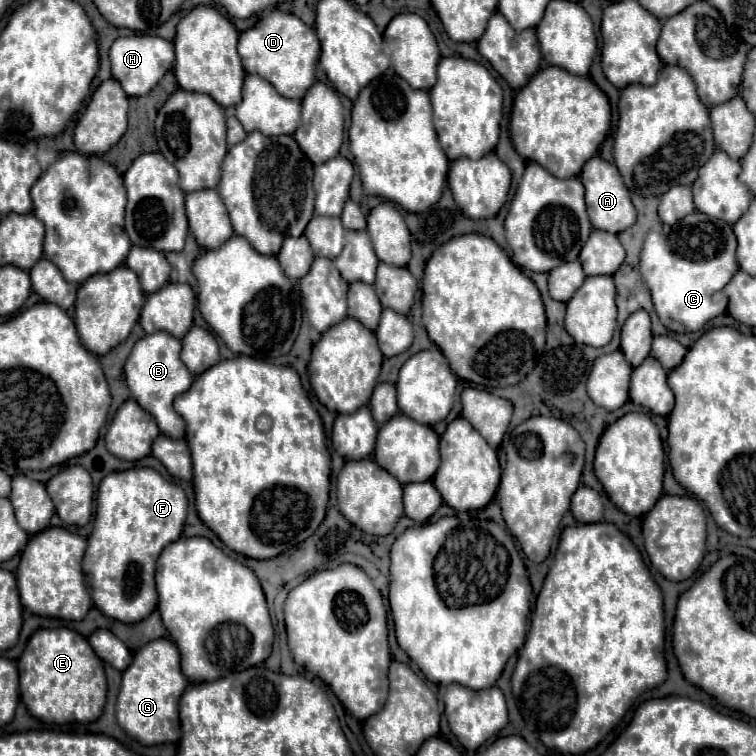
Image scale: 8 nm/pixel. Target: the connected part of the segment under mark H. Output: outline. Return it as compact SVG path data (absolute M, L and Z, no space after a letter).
M153 35L119 37L109 49L111 73L123 85L123 91L127 95L147 95L159 83L159 79L173 67L173 59L173 43Z

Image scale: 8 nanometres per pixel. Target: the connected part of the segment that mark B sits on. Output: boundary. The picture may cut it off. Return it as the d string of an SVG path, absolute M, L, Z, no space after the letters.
M151 333L145 335L143 339L139 339L125 363L125 375L127 375L127 385L131 389L133 399L155 417L159 429L163 435L167 437L183 437L185 435L185 423L179 417L179 413L175 413L173 409L173 399L181 393L185 393L191 383L193 383L193 375L189 373L189 369L183 365L183 361L179 359L181 353L181 341L171 337L169 333Z

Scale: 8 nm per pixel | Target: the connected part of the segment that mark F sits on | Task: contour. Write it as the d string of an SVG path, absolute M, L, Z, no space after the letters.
M151 467L115 471L103 477L97 491L93 531L83 557L87 591L103 615L123 623L137 623L157 607L155 561L165 545L181 537L185 517L185 491Z

